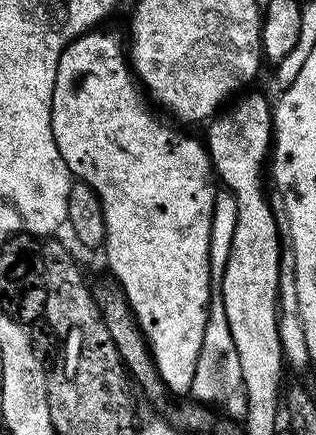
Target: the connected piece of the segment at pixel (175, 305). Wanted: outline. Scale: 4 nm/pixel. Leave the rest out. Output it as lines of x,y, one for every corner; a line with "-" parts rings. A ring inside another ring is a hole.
104,27
89,29
87,33
74,38
62,51
58,59
58,71
54,79
54,95
52,96
52,130
54,143
58,143
58,151
66,163
69,173
78,181
85,181
102,203
102,215
106,219
106,235
102,246
102,253
108,256
108,265
112,268
111,276
120,290
126,295
128,306
136,316
136,322
144,333
148,349
160,373
169,394
184,395
189,392
194,380
195,367
198,364
199,352
202,351
203,333
206,331
209,314
209,301
211,299
210,267
208,266
208,248
210,247
211,215
214,213
214,201
217,186
214,182
214,170
205,142
198,136
187,137
184,133
172,133
168,125
163,125
152,114
152,109
147,105
145,94
134,76
132,66
126,56
126,45
116,33
107,33

